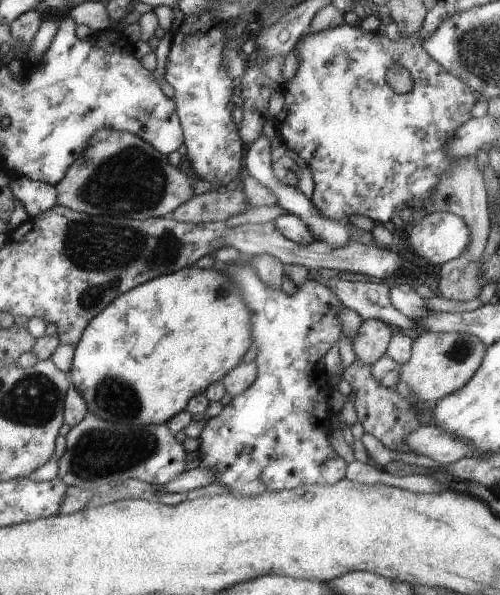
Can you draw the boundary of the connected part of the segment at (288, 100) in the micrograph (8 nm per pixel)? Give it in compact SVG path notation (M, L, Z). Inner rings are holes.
M358 24L355 25L338 25L335 28L314 32L301 37L293 49L297 51L298 67L295 75L291 80L283 84L281 91L284 96L282 110L272 120L281 141L285 144L289 153L297 154L305 160L307 166L311 169L314 180L314 190L311 196L312 201L320 212L327 218L334 221L346 221L349 216L367 216L375 224L388 225L393 214L399 214L410 204L413 209L424 206L424 202L431 197L431 190L436 189L436 184L440 182L441 173L444 173L449 167L456 163L455 157L450 157L445 150L445 141L448 136L458 127L464 124L471 117L471 109L478 100L477 94L462 79L455 75L449 74L440 62L437 62L422 45L422 40L415 34L407 40L399 39L398 41L385 38L378 31L363 32ZM393 62L400 62L400 66L407 69L413 77L413 89L408 93L397 94L387 83L387 70Z

